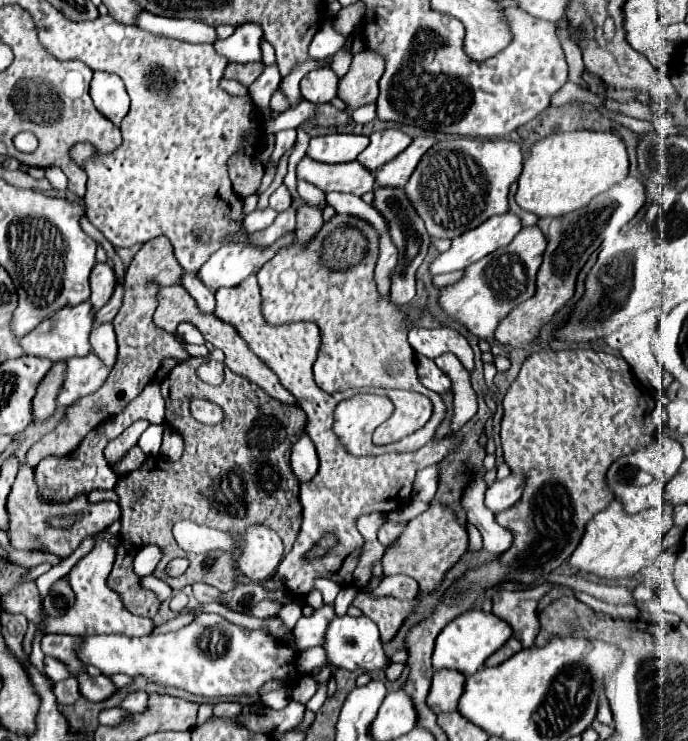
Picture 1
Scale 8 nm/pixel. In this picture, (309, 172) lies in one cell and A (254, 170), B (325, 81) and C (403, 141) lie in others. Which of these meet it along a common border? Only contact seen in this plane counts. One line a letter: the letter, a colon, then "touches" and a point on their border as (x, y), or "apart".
A: apart
B: apart
C: touches (365, 167)

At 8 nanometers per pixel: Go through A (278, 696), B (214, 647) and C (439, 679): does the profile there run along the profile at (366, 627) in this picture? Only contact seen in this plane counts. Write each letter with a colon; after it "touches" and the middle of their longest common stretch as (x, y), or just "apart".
A: apart
B: touches (326, 631)
C: apart

